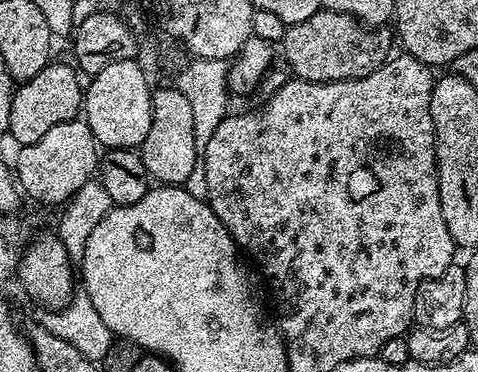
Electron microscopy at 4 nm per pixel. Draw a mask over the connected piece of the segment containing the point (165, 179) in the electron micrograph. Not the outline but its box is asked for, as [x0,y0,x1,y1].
[140,86,200,186]

